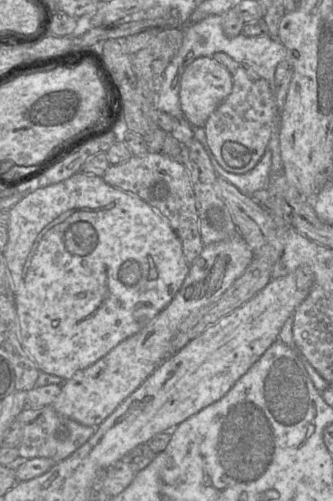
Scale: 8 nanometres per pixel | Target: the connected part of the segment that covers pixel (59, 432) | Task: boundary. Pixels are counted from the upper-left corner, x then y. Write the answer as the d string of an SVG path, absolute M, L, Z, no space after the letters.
M52 406L39 409L25 407L16 419L23 425L23 439L18 447L20 461L44 457L55 463L61 462L84 445L96 430L96 427L82 425L61 415Z

